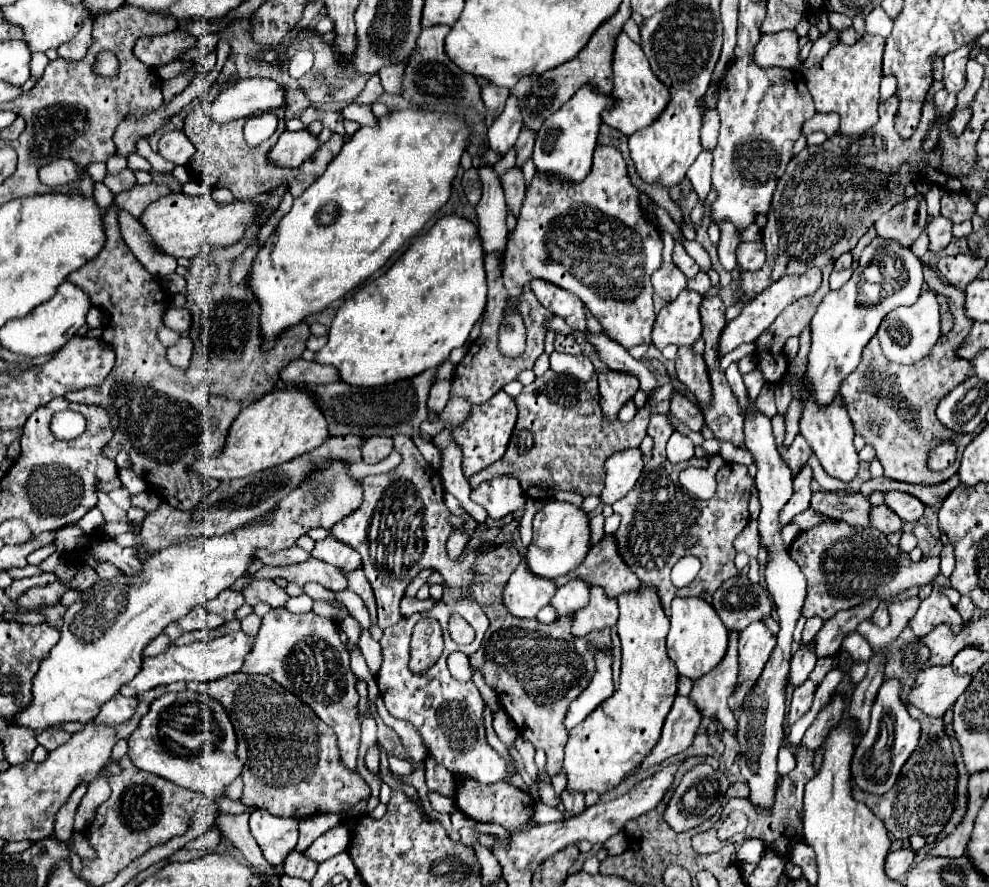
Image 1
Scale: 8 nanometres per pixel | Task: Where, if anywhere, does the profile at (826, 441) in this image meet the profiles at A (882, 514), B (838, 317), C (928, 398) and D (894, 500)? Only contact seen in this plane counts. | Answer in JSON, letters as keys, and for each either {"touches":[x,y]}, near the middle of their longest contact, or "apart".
{"A":"apart","B":{"touches":[808,383]},"C":{"touches":[847,412]},"D":"apart"}

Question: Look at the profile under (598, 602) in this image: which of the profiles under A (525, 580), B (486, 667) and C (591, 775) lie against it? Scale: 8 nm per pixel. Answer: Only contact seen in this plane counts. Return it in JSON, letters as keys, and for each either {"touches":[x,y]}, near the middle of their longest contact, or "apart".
{"A":"apart","B":{"touches":[571,629]},"C":{"touches":[618,610]}}

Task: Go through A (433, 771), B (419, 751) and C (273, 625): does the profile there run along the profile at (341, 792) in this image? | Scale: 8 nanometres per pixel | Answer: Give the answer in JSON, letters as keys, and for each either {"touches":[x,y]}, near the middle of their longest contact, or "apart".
{"A":"apart","B":"apart","C":{"touches":[310,709]}}

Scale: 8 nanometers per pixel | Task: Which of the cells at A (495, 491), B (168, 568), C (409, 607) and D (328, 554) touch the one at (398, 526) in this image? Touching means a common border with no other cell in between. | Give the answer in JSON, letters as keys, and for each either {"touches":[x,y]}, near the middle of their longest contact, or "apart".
{"A":"apart","B":{"touches":[355,509]},"C":{"touches":[399,607]},"D":{"touches":[348,545]}}

